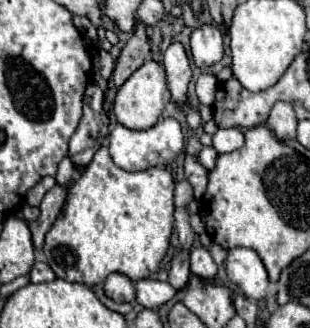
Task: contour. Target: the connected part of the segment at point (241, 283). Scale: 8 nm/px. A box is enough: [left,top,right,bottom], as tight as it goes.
[224,248,268,300]

